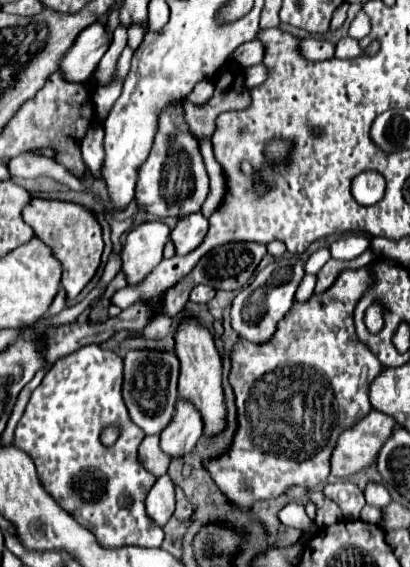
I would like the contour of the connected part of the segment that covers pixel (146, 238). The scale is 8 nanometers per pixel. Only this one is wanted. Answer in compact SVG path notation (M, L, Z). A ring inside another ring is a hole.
M144 222L136 226L122 250L122 272L128 284L142 282L160 262L162 248L170 238L170 228L162 222Z

